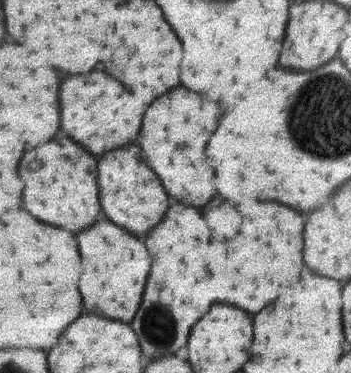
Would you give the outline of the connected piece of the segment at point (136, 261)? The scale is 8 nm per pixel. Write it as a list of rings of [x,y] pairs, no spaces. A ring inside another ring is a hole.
[[[105,219],[79,233],[79,243],[83,249],[83,299],[87,301],[89,313],[99,313],[105,317],[133,321],[135,313],[143,303],[143,293],[151,273],[151,253],[147,245],[133,233]]]

